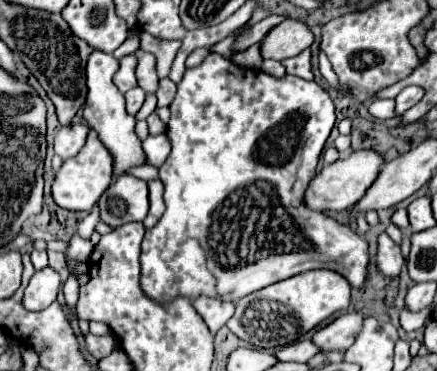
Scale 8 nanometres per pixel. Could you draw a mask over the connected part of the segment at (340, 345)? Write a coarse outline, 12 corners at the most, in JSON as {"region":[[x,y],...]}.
{"region":[[343,314],[317,330],[319,352],[347,350],[363,316]]}

